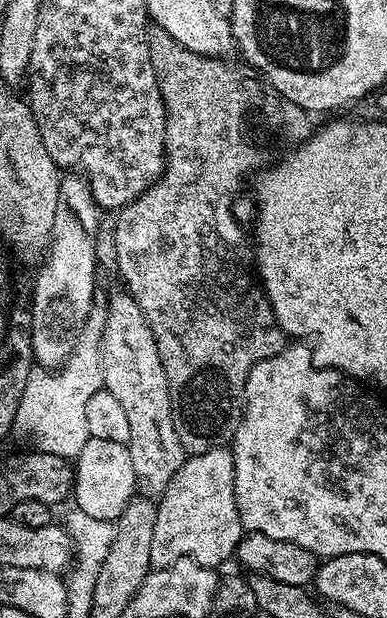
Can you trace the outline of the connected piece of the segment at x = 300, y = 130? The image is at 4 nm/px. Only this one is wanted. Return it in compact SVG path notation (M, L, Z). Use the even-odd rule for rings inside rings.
M151 27L148 39L152 70L156 74L156 82L166 111L166 164L162 167L162 174L153 186L139 194L131 204L125 204L117 213L118 221L114 224L114 260L118 263L118 272L122 275L123 282L126 283L123 284L125 291L129 292L136 302L136 306L140 306L146 324L152 330L156 340L156 350L160 354L160 362L164 366L164 374L168 378L174 429L180 442L186 440L185 451L193 454L221 448L233 441L238 423L242 420L244 393L252 366L264 362L264 358L272 358L276 354L280 354L282 349L287 347L288 337L276 322L270 299L262 291L262 285L256 279L256 272L252 267L252 240L247 229L245 232L238 225L237 218L234 217L234 199L237 198L238 191L241 190L242 183L245 182L249 172L254 174L259 170L271 167L283 154L297 149L299 144L304 144L310 139L312 116L300 106L296 106L296 102L288 102L288 98L284 98L284 94L280 94L261 76L251 74L249 71L246 71L247 73L241 72L240 69L233 68L232 65L228 64L230 62L225 59L196 54L192 50L180 46L180 42L176 42L163 28Z

